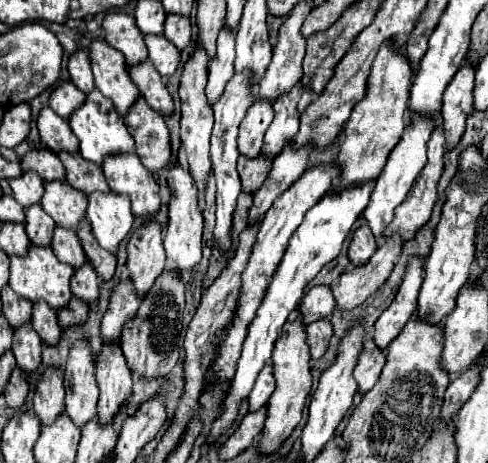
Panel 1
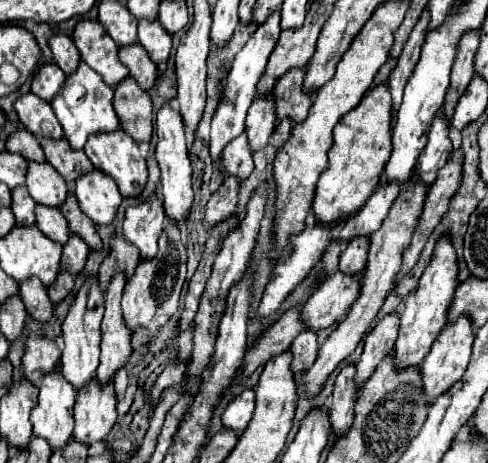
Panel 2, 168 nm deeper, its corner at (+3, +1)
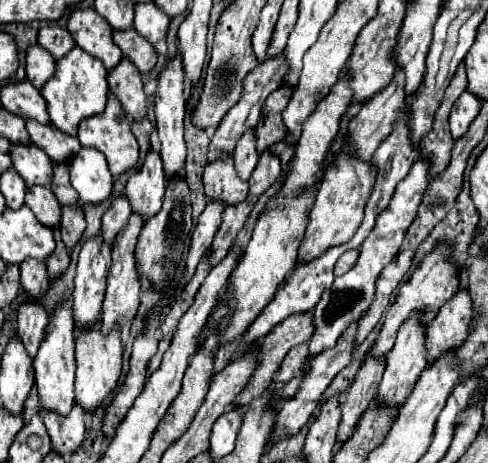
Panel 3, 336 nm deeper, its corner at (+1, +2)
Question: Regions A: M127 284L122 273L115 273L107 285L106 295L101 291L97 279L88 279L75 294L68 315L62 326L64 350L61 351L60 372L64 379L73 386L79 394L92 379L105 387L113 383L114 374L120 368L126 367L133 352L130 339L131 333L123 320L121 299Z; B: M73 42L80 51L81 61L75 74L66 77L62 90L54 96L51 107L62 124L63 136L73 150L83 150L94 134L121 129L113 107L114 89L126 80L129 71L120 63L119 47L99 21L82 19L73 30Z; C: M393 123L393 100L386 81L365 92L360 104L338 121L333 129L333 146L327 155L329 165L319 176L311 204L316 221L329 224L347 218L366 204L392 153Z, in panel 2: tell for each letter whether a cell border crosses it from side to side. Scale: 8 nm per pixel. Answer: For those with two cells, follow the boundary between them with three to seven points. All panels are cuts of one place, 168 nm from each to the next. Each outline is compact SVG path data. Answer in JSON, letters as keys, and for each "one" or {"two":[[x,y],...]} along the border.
{"A":{"two":[[105,295],[104,311],[100,322],[100,353],[94,372],[95,378]]},"B":{"two":[[81,61],[87,64],[113,89]]},"C":"one"}

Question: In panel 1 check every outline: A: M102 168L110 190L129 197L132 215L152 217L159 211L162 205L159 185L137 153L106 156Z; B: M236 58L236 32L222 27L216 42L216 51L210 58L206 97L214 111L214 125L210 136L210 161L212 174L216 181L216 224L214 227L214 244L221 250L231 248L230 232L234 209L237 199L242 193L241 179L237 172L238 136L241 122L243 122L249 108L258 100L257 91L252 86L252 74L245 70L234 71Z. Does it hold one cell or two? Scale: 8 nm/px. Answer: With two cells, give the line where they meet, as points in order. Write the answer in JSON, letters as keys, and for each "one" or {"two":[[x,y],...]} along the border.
{"A":"one","B":{"two":[[236,72],[227,82],[213,105]]}}

